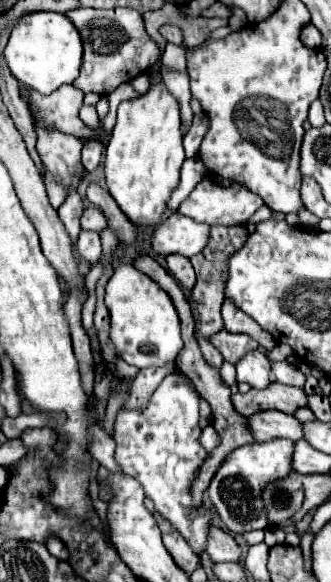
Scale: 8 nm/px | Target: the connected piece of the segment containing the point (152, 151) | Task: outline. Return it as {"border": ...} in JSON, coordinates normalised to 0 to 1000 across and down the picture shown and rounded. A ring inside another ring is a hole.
{"border":[[[486,132],[456,136],[438,163],[372,174],[353,187],[353,211],[317,266],[323,325],[366,363],[408,387],[462,390],[486,380],[498,349],[541,314],[541,290],[559,277],[553,232],[541,208],[541,174],[505,156]]]}

